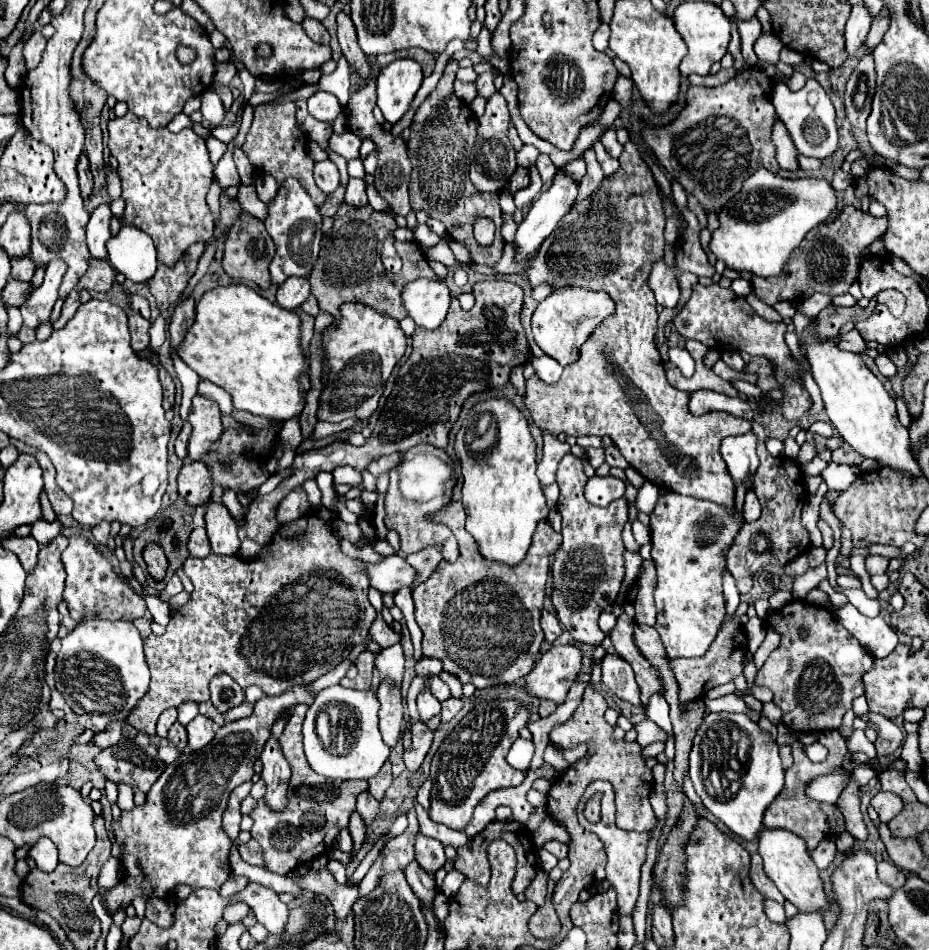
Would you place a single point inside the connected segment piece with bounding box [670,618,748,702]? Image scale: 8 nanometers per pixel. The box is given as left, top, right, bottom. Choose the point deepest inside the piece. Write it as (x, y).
(722, 663)

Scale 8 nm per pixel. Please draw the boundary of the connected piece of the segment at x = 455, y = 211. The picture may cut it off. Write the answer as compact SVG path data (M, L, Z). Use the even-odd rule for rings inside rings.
M450 58L438 86L418 106L412 118L412 124L410 124L412 134L408 140L408 156L412 162L410 204L412 204L412 210L426 210L428 216L444 222L448 234L454 240L468 246L476 264L484 264L492 268L500 260L502 248L504 248L504 240L500 236L500 226L502 226L502 212L498 206L500 192L486 194L486 218L494 220L496 224L496 240L492 246L484 248L472 236L472 224L478 216L482 216L482 212L476 210L472 204L468 204L468 198L476 192L476 188L472 186L468 178L468 168L470 168L470 150L476 142L478 120L474 112L470 110L470 106L454 94L456 70L458 70L458 62Z

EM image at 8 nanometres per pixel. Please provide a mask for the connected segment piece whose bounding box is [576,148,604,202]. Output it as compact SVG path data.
M588 148L588 150L584 152L584 158L586 158L586 164L588 164L588 172L586 172L586 176L580 180L580 194L578 194L578 200L576 200L576 202L588 198L588 196L602 184L602 180L604 180L602 168L600 168L600 164L598 164L592 148Z

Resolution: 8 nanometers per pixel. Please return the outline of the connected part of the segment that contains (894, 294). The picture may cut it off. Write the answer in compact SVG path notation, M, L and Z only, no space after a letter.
M886 290L874 298L874 302L882 302L890 308L892 316L900 316L904 312L904 296L898 290Z

